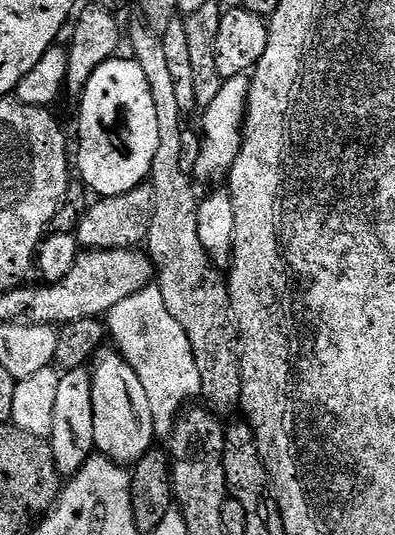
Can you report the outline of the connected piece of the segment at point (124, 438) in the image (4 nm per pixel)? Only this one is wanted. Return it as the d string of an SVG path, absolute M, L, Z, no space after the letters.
M115 349L97 351L91 372L95 450L121 465L133 465L148 450L153 450L152 439L157 438L150 401L146 401L146 389L142 389L138 373L134 373L132 366Z

